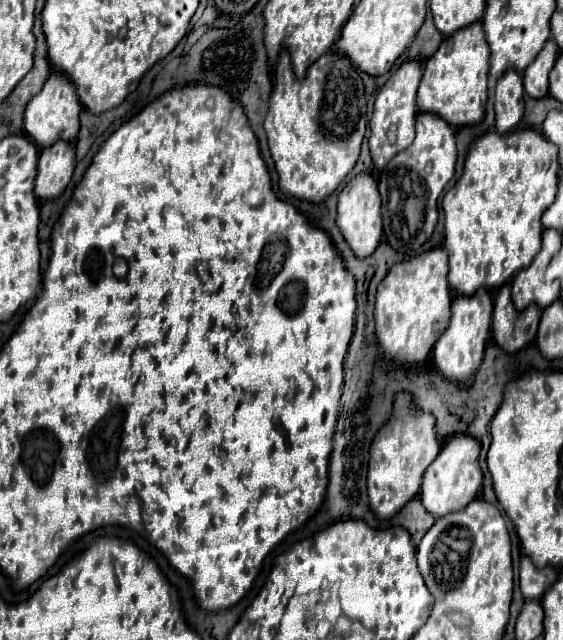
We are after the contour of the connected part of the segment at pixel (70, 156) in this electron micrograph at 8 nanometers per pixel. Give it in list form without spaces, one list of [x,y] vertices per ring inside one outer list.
[[[56,142],[54,146],[40,150],[34,184],[36,198],[50,200],[60,196],[72,178],[74,162],[74,144],[70,142]]]

